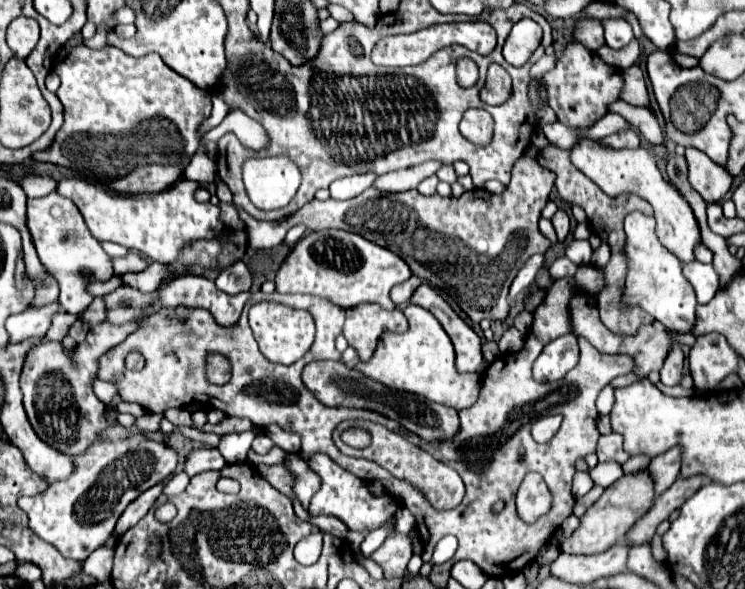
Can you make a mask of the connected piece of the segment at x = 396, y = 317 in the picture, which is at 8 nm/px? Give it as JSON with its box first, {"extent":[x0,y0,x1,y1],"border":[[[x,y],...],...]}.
{"extent":[344,303,408,361],"border":[[[364,303],[346,311],[344,337],[352,347],[358,349],[362,361],[372,357],[384,327],[394,333],[402,333],[408,329],[408,321],[400,309],[388,311],[374,303]]]}

